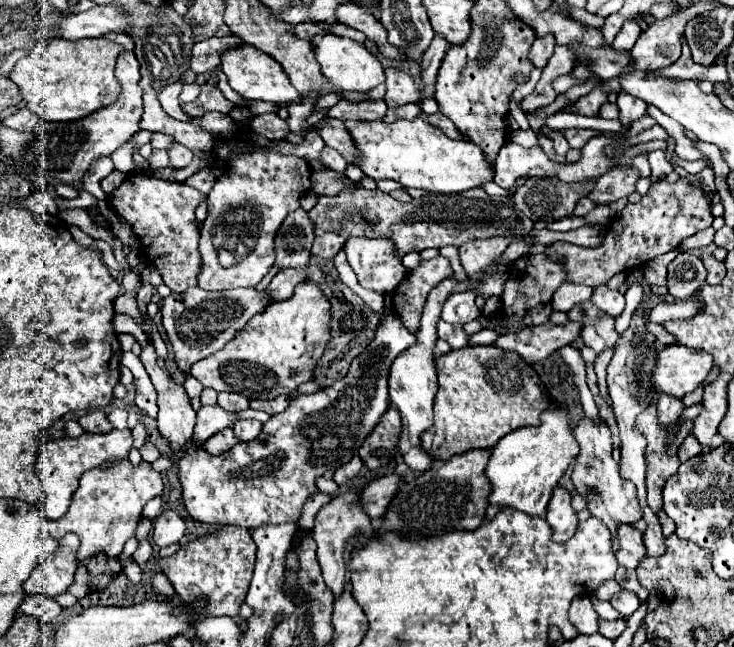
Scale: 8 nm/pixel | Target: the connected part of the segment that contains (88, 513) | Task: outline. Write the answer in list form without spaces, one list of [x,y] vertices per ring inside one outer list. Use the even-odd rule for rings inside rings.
[[[129,459],[113,462],[106,468],[93,468],[81,476],[79,488],[71,500],[67,514],[59,520],[47,520],[51,536],[63,538],[67,532],[75,532],[81,538],[77,562],[85,564],[95,552],[105,552],[107,556],[119,556],[123,544],[135,534],[137,518],[141,516],[143,506],[163,492],[163,476],[153,470],[151,462],[141,462],[133,466]]]

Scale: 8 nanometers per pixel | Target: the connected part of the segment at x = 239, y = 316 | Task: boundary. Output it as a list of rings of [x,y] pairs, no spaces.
[[[187,288],[187,292],[171,294],[161,302],[163,326],[175,352],[175,362],[187,376],[191,366],[213,352],[219,352],[249,320],[267,306],[265,290],[257,288],[235,288],[223,292],[207,292],[201,288]]]

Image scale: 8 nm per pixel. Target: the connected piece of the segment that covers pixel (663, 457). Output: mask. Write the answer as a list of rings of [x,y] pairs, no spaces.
[[[649,404],[639,416],[637,416],[637,428],[647,438],[645,448],[645,460],[647,460],[647,500],[653,512],[661,508],[661,490],[665,486],[665,480],[673,476],[679,468],[677,450],[665,450],[667,448],[667,430],[661,430],[657,424],[657,410],[655,404]]]

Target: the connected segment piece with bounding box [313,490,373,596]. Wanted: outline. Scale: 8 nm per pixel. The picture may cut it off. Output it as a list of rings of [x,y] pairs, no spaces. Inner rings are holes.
[[[347,490],[345,494],[339,494],[335,500],[325,504],[315,518],[313,536],[315,536],[315,542],[317,542],[317,560],[321,564],[323,580],[327,584],[327,588],[333,592],[333,596],[339,596],[345,588],[345,560],[343,560],[345,544],[347,544],[349,538],[353,538],[361,532],[371,536],[373,528],[371,528],[371,522],[367,518],[367,514],[363,512],[363,508],[357,506],[357,490]]]

